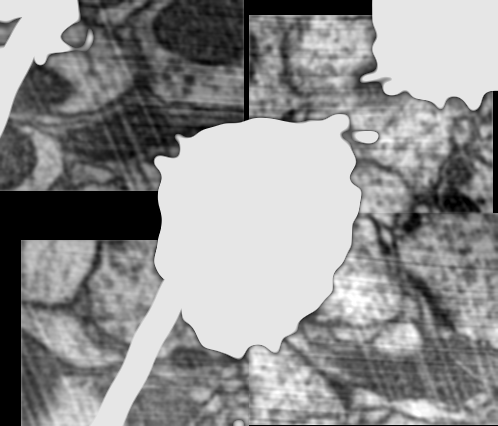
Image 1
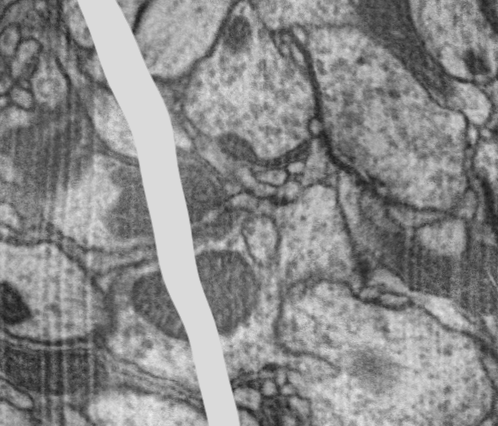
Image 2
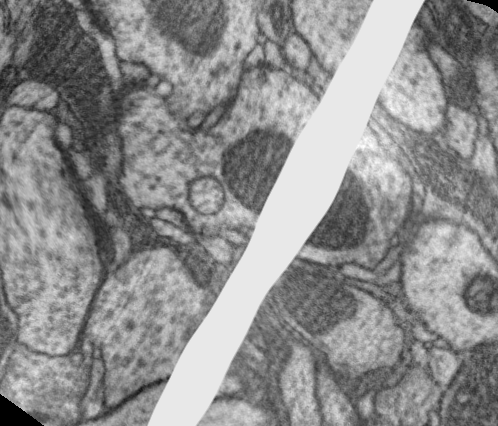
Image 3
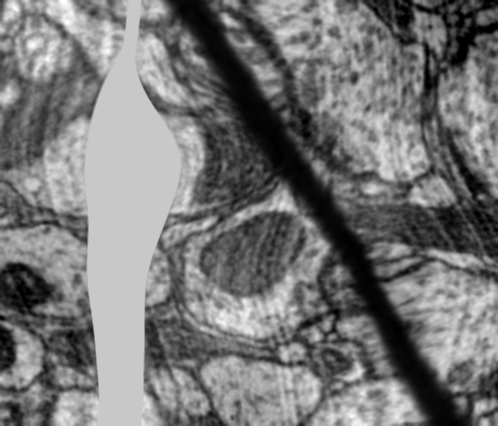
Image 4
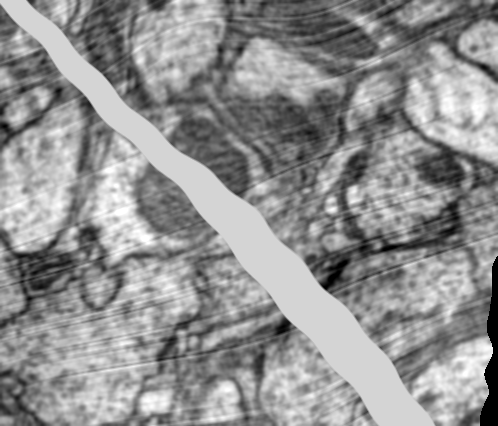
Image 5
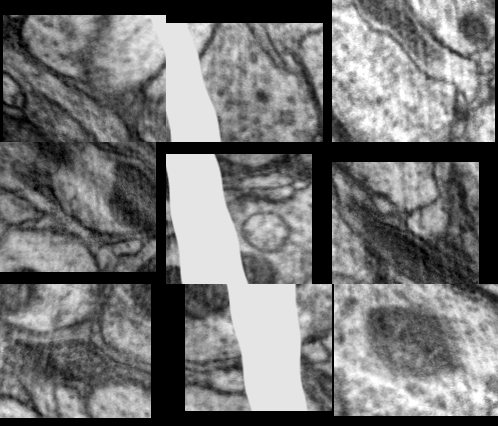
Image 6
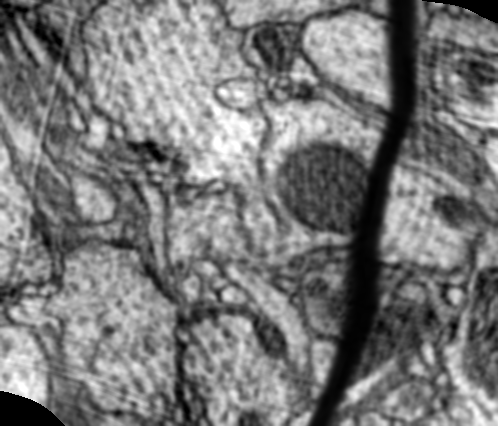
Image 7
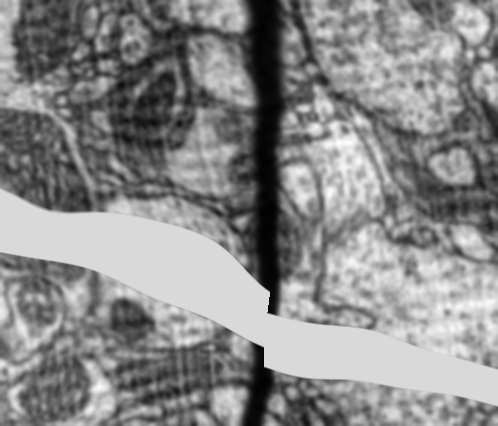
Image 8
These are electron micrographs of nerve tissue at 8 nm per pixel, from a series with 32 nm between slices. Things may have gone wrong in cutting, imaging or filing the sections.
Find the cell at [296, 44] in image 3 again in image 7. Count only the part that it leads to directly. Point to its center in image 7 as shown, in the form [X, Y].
[299, 70]

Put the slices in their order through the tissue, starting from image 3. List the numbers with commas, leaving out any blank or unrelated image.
3, 6, 4, 1, 2, 8, 5, 7

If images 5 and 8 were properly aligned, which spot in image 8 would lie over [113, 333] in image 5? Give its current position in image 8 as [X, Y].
[404, 300]

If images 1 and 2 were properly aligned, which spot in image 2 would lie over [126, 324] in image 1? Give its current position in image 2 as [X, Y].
[208, 114]

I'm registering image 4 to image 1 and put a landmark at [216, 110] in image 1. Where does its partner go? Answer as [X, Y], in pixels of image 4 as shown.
[238, 336]

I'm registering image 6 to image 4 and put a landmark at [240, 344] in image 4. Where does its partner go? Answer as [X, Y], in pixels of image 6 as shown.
[142, 371]

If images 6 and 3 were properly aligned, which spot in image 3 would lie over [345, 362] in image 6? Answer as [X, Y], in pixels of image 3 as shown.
[244, 23]

